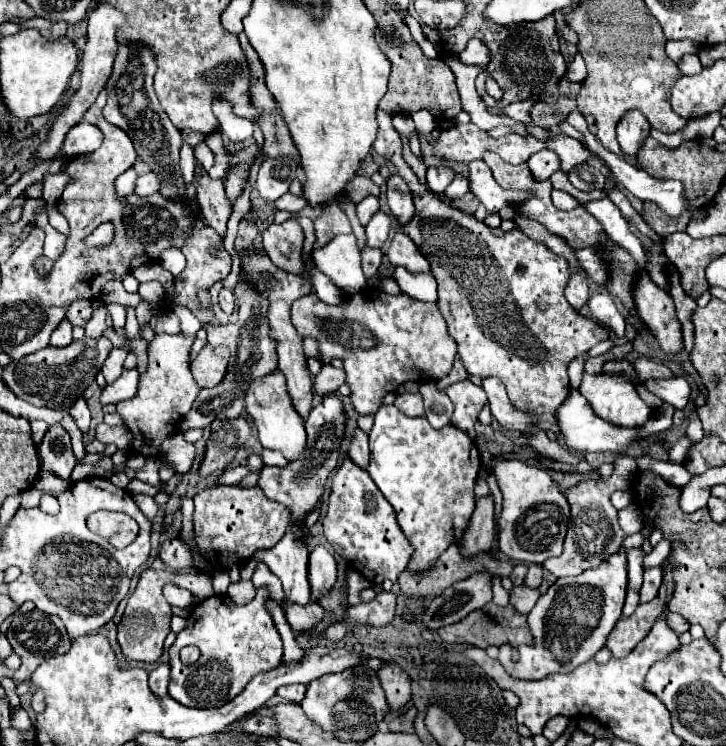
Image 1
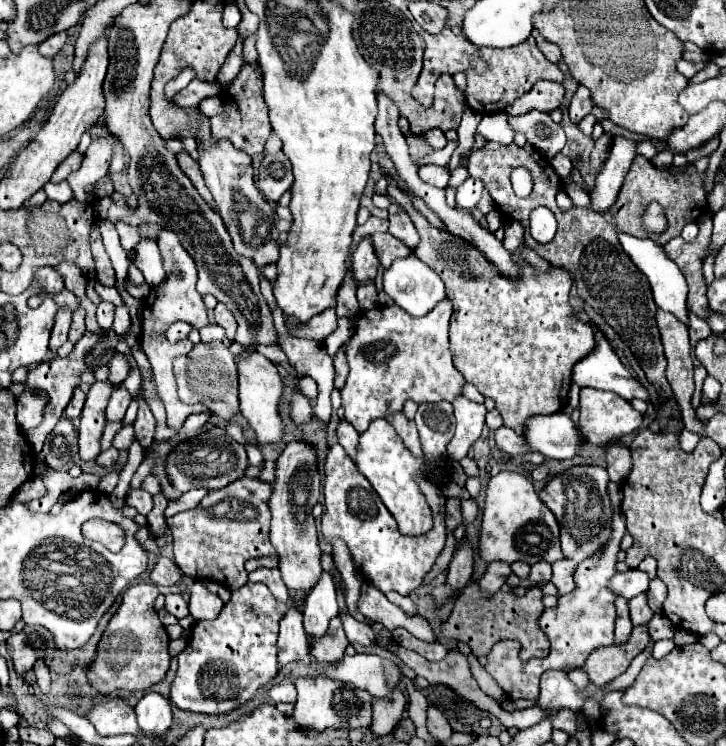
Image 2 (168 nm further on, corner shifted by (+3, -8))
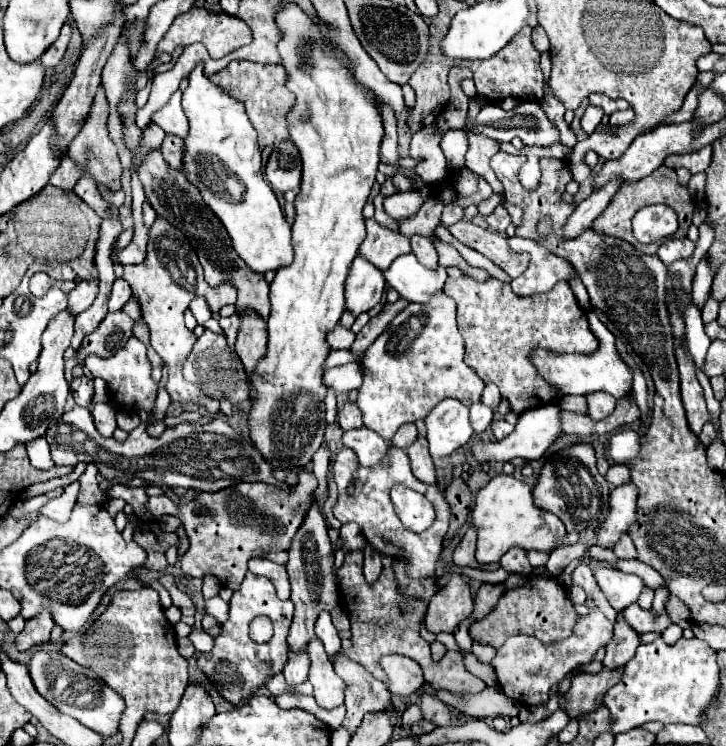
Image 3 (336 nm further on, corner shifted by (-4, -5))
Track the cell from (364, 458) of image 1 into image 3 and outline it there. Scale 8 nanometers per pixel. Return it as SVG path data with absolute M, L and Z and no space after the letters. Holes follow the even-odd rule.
M345 403L345 407L343 407L343 409L341 409L341 413L339 413L339 425L341 425L341 429L343 429L343 431L363 427L361 411L355 407L355 403Z

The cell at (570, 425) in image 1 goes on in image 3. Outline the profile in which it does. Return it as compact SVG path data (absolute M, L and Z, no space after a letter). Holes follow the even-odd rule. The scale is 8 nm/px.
M551 403L547 407L537 407L535 411L525 411L517 421L515 431L511 435L507 435L507 439L495 441L495 443L487 443L487 445L479 443L479 445L473 445L471 451L479 461L511 461L515 457L523 457L523 459L531 461L531 459L545 457L549 447L553 447L553 443L561 435L563 435L563 429L561 429L561 407Z

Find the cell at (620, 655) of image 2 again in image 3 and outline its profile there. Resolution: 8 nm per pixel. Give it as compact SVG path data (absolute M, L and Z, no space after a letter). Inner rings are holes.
M603 667L599 673L587 673L587 671L577 673L573 677L571 689L567 691L567 703L571 701L571 707L567 707L567 715L575 717L599 709L603 703L603 695L615 683L619 683L621 675L623 675L623 667L621 669Z

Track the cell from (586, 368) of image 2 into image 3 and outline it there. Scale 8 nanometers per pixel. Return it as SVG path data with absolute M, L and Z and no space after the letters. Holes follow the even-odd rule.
M595 311L588 312L587 318L593 334L599 340L599 349L595 353L583 357L571 357L571 355L547 355L547 351L539 351L539 355L535 355L535 367L543 371L545 379L551 379L551 383L559 387L561 395L587 395L591 391L607 391L617 399L627 397L631 393L633 371L621 359L615 347L615 337L601 323Z

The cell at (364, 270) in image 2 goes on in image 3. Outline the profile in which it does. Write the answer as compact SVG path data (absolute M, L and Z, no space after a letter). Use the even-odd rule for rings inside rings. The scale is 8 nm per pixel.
M357 255L347 277L347 291L345 291L347 309L353 311L353 315L369 311L381 301L383 289L385 289L383 271L379 271L365 257Z

